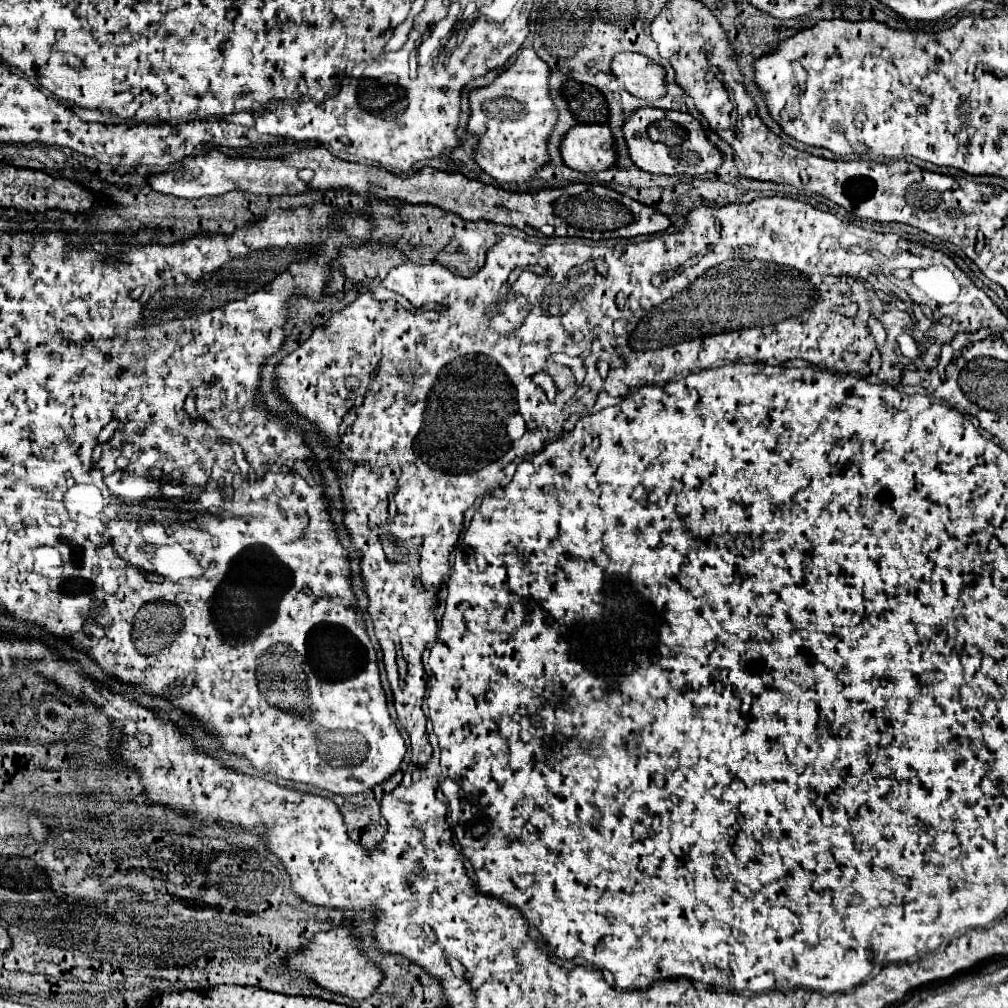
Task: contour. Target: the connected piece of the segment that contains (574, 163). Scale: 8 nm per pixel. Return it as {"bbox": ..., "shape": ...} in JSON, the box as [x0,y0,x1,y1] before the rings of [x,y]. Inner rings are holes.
{"bbox":[561,127,617,171],"shape":[[[571,127],[561,139],[563,163],[575,171],[605,171],[615,163],[617,151],[609,127]]]}

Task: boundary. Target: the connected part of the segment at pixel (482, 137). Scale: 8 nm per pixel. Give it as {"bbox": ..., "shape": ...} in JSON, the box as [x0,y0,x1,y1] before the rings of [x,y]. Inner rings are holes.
{"bbox":[467,47,557,189],"shape":[[[523,47],[515,63],[511,63],[507,71],[499,73],[487,87],[479,87],[469,93],[469,107],[471,115],[467,123],[467,133],[477,135],[475,147],[477,165],[501,185],[517,183],[521,185],[521,189],[529,187],[535,169],[543,167],[549,161],[547,139],[557,123],[557,109],[549,99],[549,65],[543,59],[539,59],[531,47]]]}

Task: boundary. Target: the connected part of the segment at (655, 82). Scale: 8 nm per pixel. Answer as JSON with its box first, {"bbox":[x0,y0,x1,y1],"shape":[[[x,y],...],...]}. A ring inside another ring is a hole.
{"bbox":[613,53,665,101],"shape":[[[641,53],[613,55],[613,75],[623,81],[625,89],[645,101],[655,101],[665,95],[665,71],[653,59]]]}

